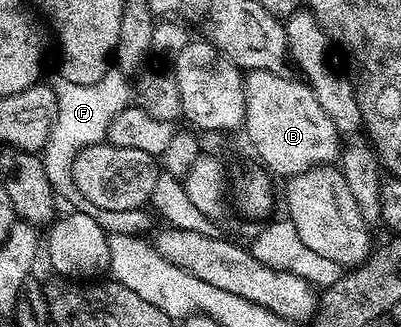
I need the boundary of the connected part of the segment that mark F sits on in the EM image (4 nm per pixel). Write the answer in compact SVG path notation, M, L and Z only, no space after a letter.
M115 66L109 67L106 74L92 84L70 83L58 76L52 85L58 98L58 114L51 128L51 138L42 149L42 159L56 194L61 199L76 198L79 192L73 182L73 163L82 149L105 141L110 122L131 103L132 86L129 77L122 75Z

